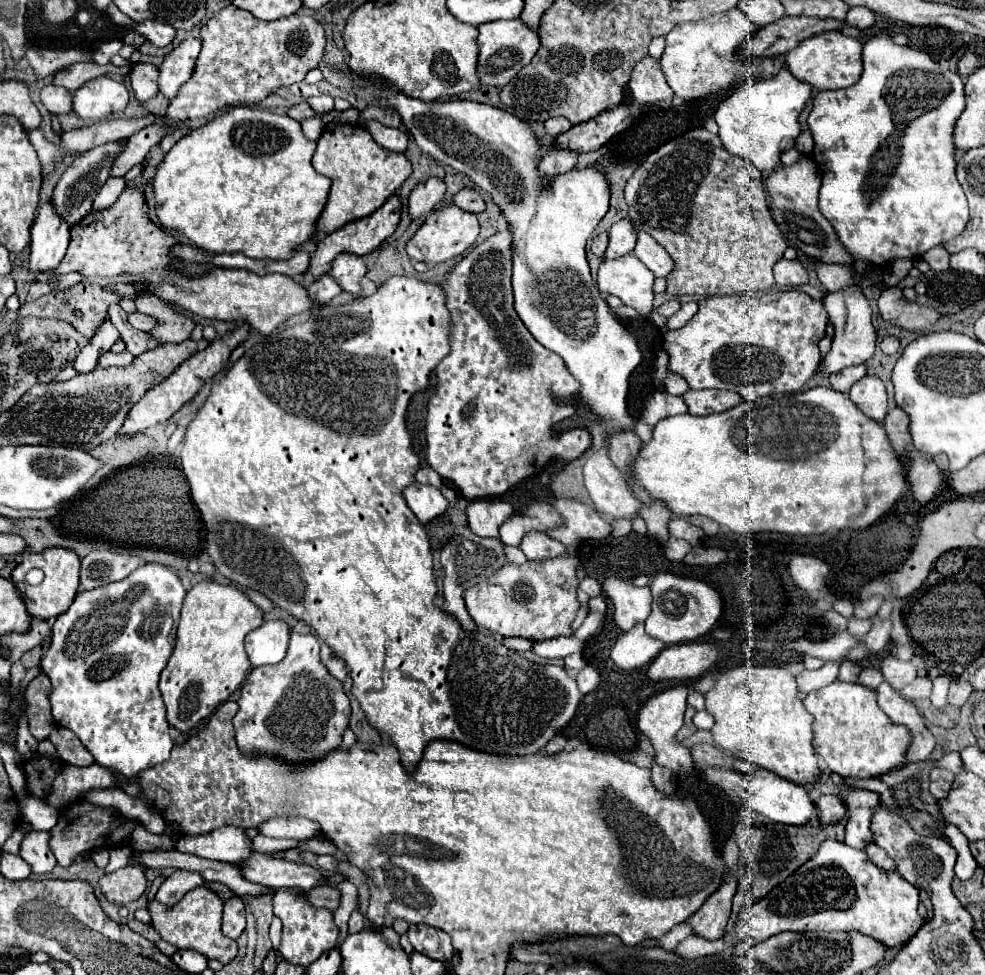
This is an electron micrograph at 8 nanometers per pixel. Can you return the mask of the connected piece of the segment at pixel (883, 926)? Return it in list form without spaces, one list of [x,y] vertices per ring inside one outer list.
[[[825,840],[819,846],[817,854],[811,860],[807,860],[801,868],[797,868],[785,882],[775,886],[765,898],[743,908],[743,912],[739,916],[739,924],[735,926],[733,938],[707,940],[697,934],[691,934],[689,938],[685,938],[685,942],[681,942],[675,948],[675,952],[679,956],[699,958],[699,956],[717,954],[723,950],[735,950],[741,942],[749,942],[749,944],[763,942],[769,936],[775,936],[781,932],[801,932],[803,934],[803,932],[849,932],[849,930],[857,930],[867,936],[873,936],[873,938],[881,940],[883,944],[887,944],[889,948],[899,948],[923,924],[923,920],[917,914],[917,904],[919,904],[919,890],[913,884],[909,884],[907,880],[903,880],[897,872],[881,870],[865,856],[863,850],[851,848],[845,842]]]

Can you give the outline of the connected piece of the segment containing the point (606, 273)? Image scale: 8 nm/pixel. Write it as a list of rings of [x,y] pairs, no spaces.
[[[627,254],[619,260],[605,260],[599,266],[597,288],[601,294],[613,294],[647,316],[653,304],[653,280],[655,276],[647,272],[647,266]]]

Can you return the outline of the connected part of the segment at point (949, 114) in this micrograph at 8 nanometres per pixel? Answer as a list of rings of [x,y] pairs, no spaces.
[[[875,36],[863,46],[863,74],[857,84],[845,88],[845,90],[831,90],[831,92],[817,92],[813,100],[813,110],[807,118],[807,124],[813,134],[813,160],[823,172],[821,178],[821,190],[819,190],[819,208],[821,214],[833,224],[835,234],[843,248],[849,252],[853,262],[867,262],[871,266],[883,268],[893,264],[899,258],[907,260],[917,260],[921,258],[927,250],[933,246],[945,244],[961,234],[961,230],[969,222],[969,208],[967,208],[967,198],[963,194],[961,184],[955,178],[955,144],[953,144],[953,132],[955,132],[955,122],[965,110],[965,92],[963,92],[963,80],[959,74],[953,72],[941,72],[939,64],[923,50],[915,50],[909,46],[897,46],[887,36]]]

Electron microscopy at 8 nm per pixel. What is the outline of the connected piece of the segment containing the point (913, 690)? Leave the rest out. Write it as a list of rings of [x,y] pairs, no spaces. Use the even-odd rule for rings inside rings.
[[[929,677],[916,678],[913,683],[901,690],[901,694],[909,699],[929,698],[932,690],[932,680]]]

